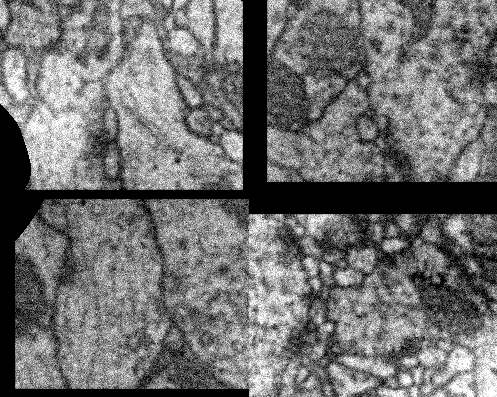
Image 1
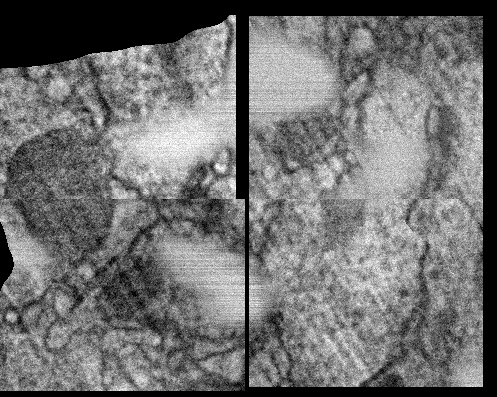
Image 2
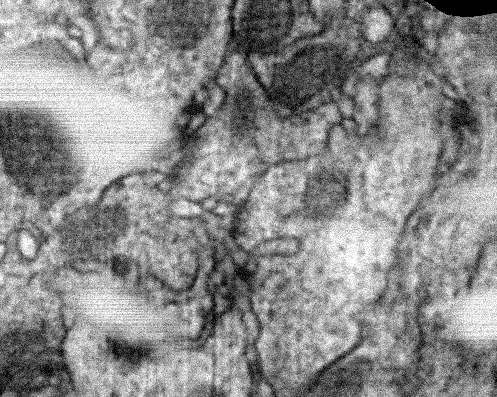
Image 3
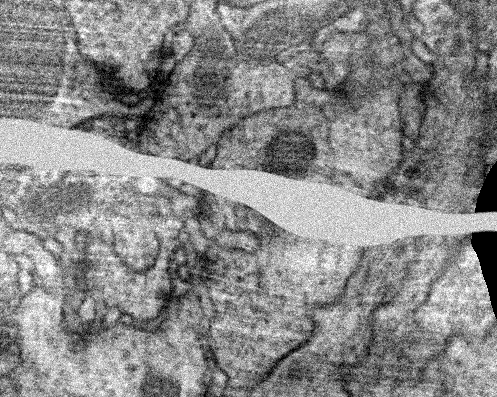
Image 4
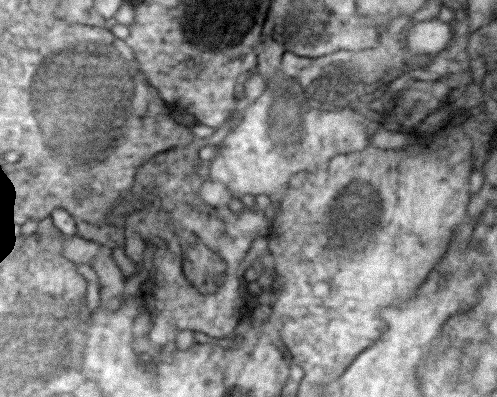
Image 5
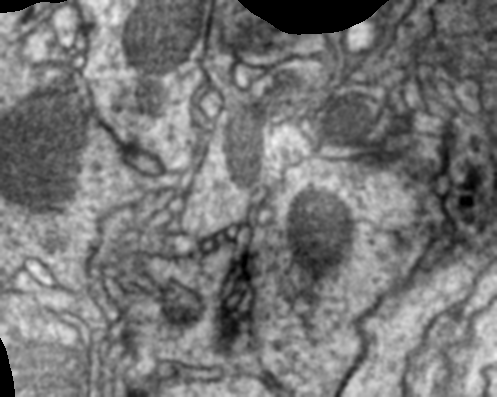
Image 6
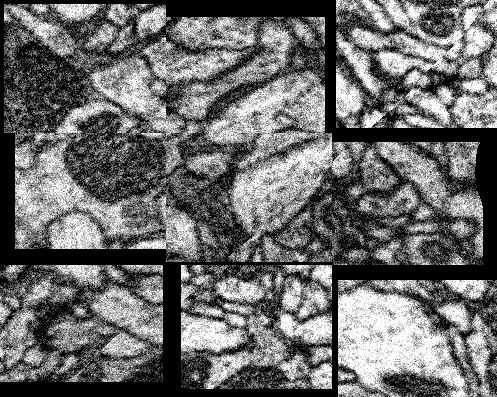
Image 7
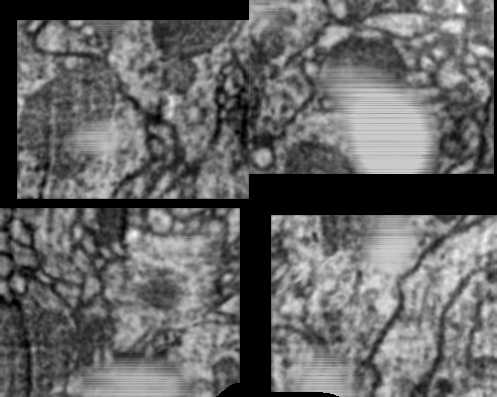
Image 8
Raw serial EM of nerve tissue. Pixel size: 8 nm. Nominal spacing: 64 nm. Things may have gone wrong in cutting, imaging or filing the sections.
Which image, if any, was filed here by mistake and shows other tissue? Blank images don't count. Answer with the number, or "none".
7

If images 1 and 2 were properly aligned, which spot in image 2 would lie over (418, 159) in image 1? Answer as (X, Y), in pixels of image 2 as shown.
(171, 195)

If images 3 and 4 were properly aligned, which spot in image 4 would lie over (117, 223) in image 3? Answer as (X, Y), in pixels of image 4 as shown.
(82, 198)

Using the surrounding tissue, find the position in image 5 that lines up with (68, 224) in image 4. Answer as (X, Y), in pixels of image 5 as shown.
(138, 235)

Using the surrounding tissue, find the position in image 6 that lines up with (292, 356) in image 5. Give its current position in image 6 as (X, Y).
(278, 386)

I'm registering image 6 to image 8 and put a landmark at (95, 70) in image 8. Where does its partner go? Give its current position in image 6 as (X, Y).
(69, 90)

